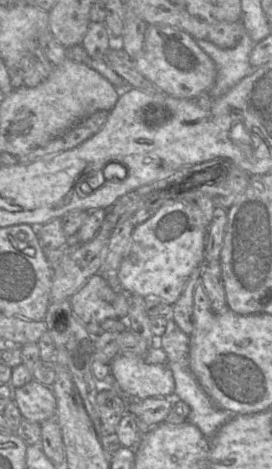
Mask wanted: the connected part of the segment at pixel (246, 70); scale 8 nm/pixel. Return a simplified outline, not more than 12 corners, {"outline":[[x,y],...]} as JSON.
{"outline":[[246,33],[233,48],[196,40],[213,60],[212,99],[254,71],[255,42]]}

